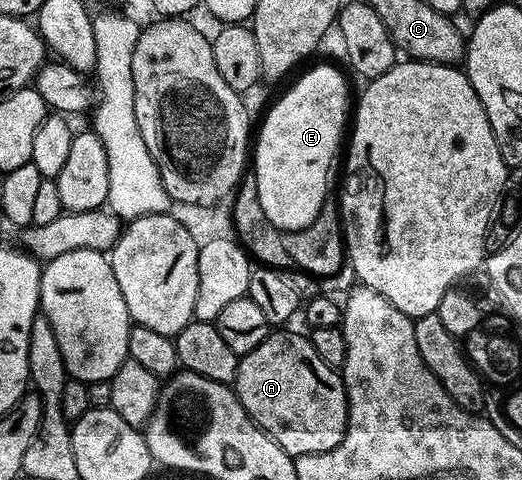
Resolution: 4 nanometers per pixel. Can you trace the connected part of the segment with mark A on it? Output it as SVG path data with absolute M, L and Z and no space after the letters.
M286 331L271 332L260 347L239 360L238 376L232 382L238 401L255 425L263 429L288 456L295 458L332 451L346 433L346 388L342 386L339 370L328 367L328 363L316 355L316 347L312 347L309 336L282 332Z

